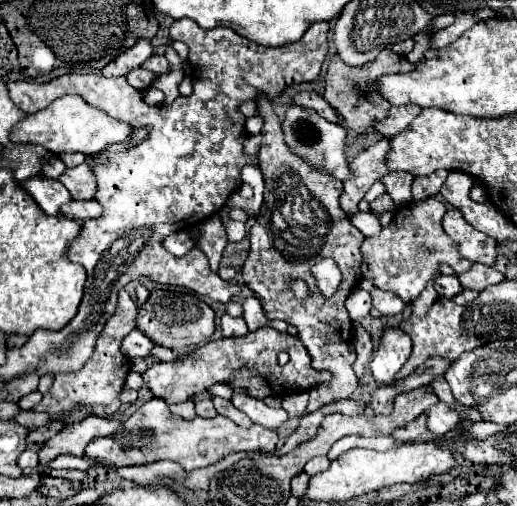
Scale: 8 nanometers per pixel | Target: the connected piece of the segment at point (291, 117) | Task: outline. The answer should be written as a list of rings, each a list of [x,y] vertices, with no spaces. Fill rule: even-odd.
[[[292,105],[286,111],[286,119],[282,123],[282,131],[284,131],[286,143],[290,143],[290,149],[294,149],[308,163],[326,169],[330,175],[334,175],[340,181],[348,179],[350,167],[348,167],[348,161],[346,161],[346,131],[340,125],[326,121],[324,117],[320,117],[312,109]]]

